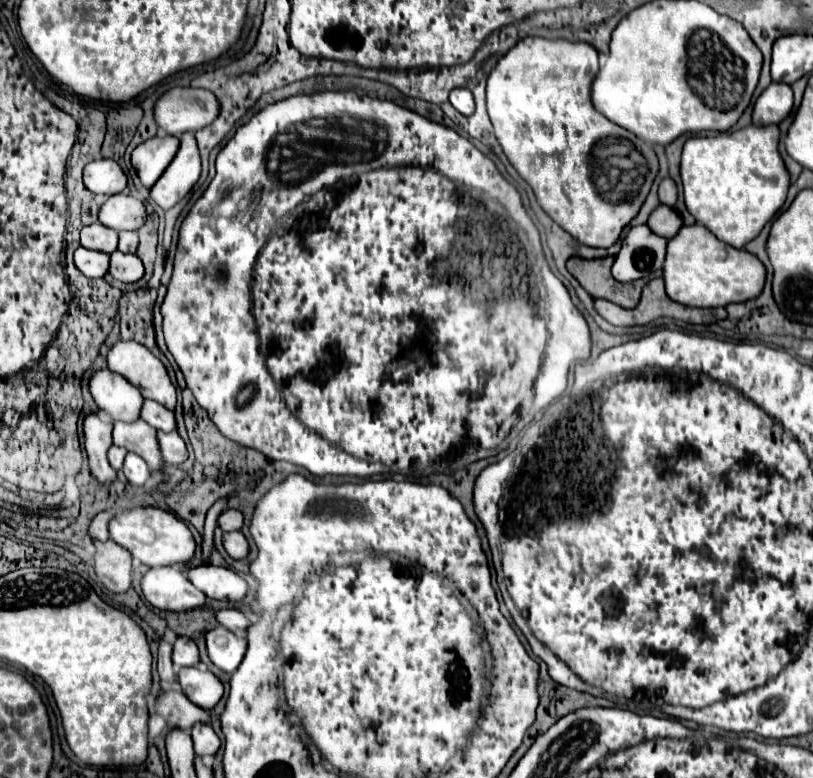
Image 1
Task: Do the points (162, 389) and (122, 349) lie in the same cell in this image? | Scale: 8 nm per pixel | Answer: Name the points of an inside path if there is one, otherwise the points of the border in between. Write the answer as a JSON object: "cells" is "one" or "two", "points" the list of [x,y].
{"cells":"one","points":[[145,371]]}

